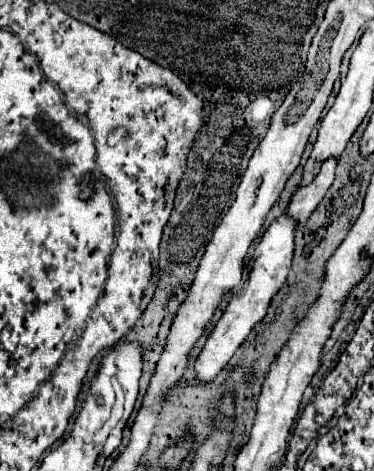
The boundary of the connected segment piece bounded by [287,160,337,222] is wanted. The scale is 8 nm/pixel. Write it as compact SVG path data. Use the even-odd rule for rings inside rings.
M329 160L321 166L321 172L317 174L317 178L313 180L313 184L299 188L293 196L291 202L287 206L287 214L297 218L297 222L305 222L311 212L317 208L317 204L323 200L323 196L327 194L329 186L333 184L335 178L335 160Z

